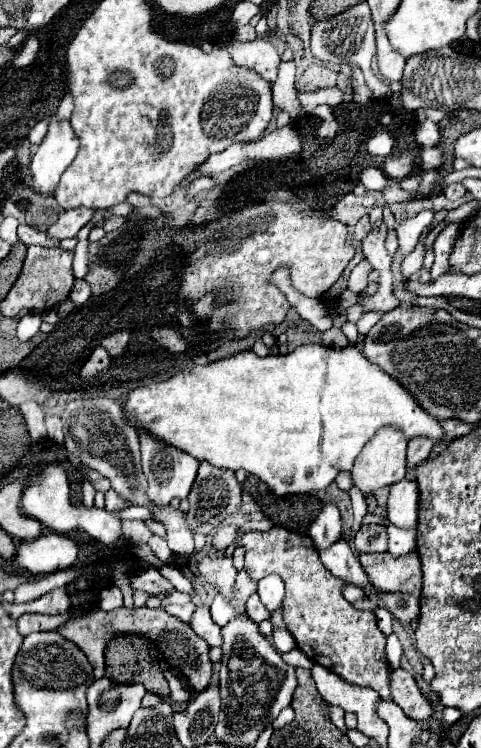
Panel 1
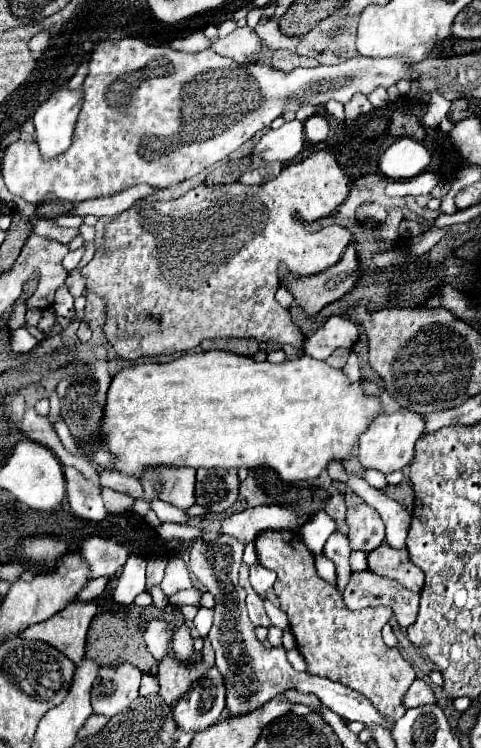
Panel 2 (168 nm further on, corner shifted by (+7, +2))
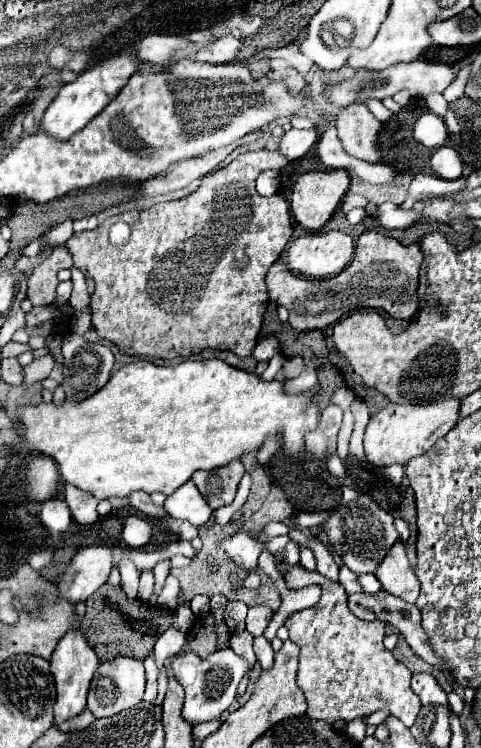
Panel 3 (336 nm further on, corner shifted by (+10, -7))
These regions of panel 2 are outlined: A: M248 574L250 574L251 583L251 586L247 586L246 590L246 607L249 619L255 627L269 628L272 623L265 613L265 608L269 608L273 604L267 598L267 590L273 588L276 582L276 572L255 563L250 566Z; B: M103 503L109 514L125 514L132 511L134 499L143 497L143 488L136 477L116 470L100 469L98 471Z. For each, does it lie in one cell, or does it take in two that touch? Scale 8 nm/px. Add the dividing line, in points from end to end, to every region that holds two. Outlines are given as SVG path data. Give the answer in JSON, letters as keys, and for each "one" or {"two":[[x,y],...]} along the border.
{"A":{"two":[[251,585],[259,597],[264,608]]},"B":{"two":[[102,487],[110,487],[126,492],[133,499]]}}

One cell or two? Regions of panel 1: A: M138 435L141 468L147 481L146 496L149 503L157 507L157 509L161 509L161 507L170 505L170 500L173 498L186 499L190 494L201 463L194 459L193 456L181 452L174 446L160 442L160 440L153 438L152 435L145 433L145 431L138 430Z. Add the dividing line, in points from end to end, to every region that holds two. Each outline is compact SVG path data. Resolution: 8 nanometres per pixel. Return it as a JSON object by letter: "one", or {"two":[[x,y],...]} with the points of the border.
{"A":"one"}

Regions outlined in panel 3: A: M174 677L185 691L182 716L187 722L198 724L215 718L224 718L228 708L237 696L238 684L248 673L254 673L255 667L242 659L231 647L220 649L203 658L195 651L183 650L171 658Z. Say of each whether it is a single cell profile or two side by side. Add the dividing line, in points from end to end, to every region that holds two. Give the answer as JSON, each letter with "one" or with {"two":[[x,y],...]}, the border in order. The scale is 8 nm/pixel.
{"A":"one"}

